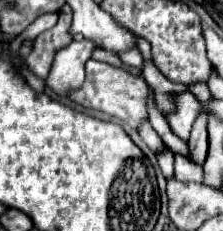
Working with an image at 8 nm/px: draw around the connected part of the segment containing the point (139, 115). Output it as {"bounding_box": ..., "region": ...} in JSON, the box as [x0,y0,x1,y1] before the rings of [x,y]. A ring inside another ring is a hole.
{"bounding_box":[69,59,149,129],"region":[[[89,59],[85,69],[87,69],[87,77],[85,77],[83,87],[69,95],[75,103],[83,105],[85,109],[97,109],[115,119],[121,119],[123,123],[127,123],[133,129],[139,129],[149,119],[149,113],[147,113],[149,87],[143,77],[137,77],[121,67],[115,67],[115,65],[109,65],[103,61],[95,61],[95,59]]]}

